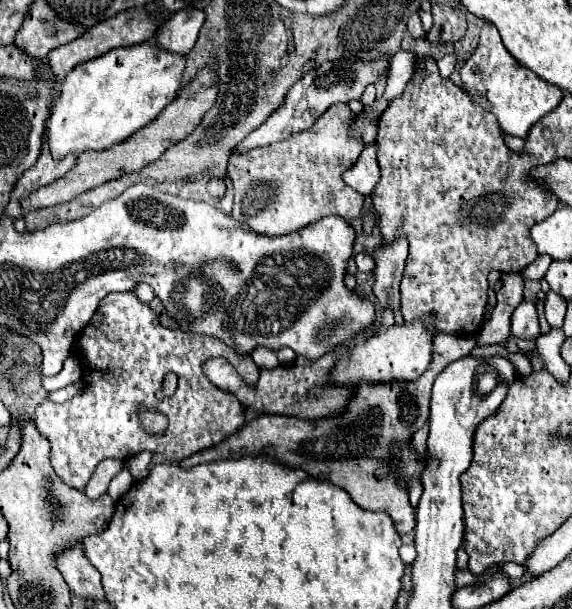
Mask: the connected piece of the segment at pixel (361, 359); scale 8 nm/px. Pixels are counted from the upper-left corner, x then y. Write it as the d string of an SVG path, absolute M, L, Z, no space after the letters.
M432 316L418 318L410 324L382 328L378 336L372 336L366 344L354 346L350 350L350 358L342 358L332 376L334 382L344 386L356 386L362 380L368 382L392 382L392 380L418 380L430 366L434 356L434 336L438 332L434 330Z

